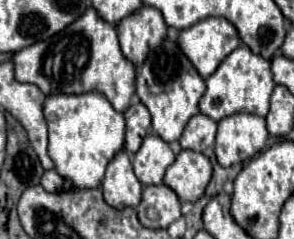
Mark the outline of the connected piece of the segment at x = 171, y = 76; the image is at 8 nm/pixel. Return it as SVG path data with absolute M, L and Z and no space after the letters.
M167 38L163 44L163 48L149 54L139 70L137 96L151 112L153 130L157 132L157 136L161 136L165 142L175 142L181 138L187 122L199 114L197 104L205 92L205 82L193 68L193 64L185 58L185 54L181 54L175 40Z

